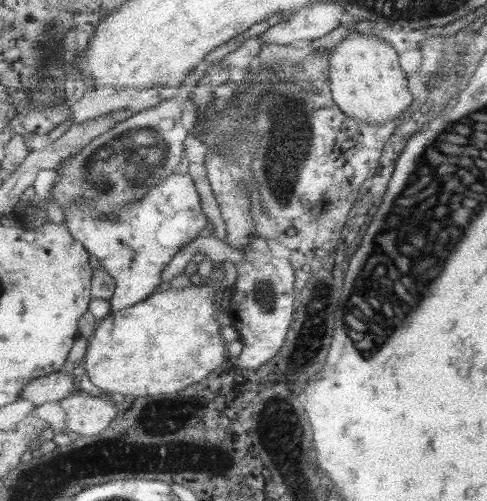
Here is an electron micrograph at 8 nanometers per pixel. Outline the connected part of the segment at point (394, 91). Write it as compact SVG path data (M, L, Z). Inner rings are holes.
M355 32L341 41L329 55L331 60L331 93L335 103L349 115L367 123L393 121L413 104L407 93L407 77L397 65L395 49L387 39L375 33Z

